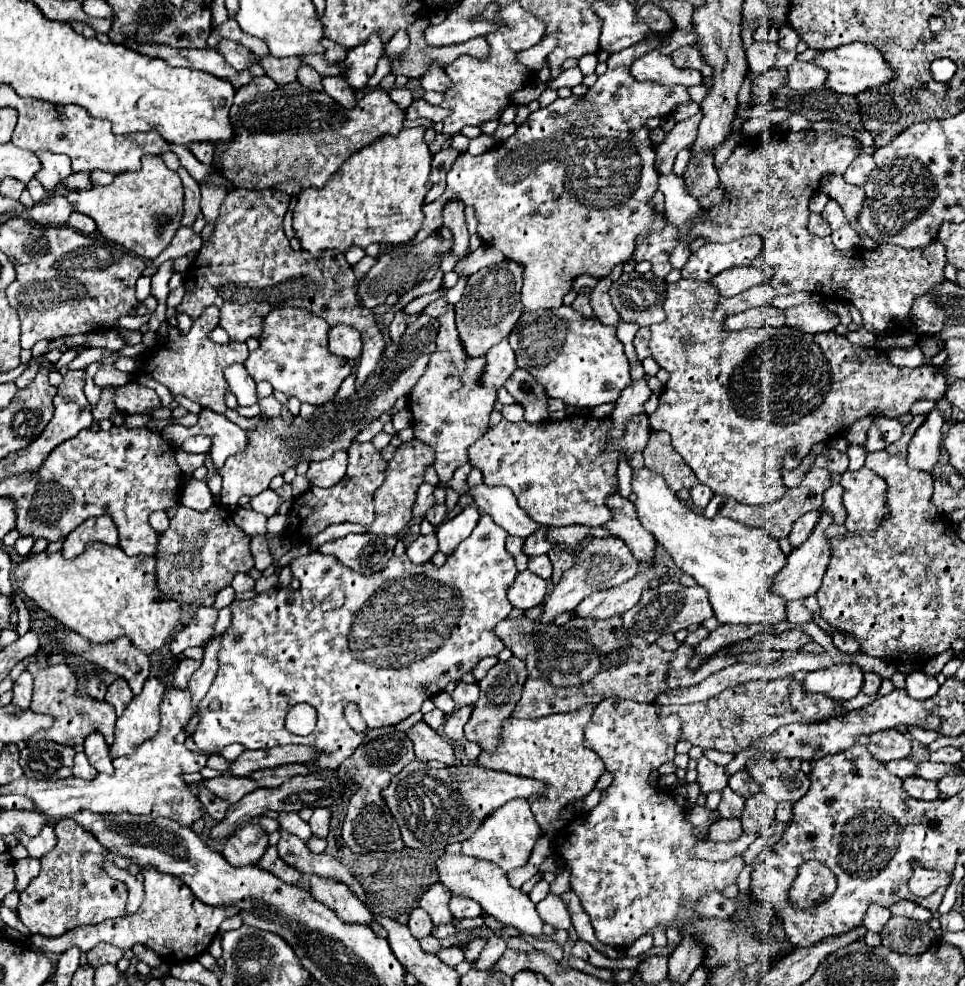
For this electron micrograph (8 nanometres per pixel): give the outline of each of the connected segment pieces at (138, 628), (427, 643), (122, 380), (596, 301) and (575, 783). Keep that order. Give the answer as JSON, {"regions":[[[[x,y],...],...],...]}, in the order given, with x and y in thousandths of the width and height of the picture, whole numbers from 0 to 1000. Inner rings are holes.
{"regions":[[[[92,551],[92,555],[80,563],[78,567],[65,567],[63,559],[59,561],[30,561],[16,577],[16,593],[32,608],[38,616],[49,620],[57,630],[65,632],[67,638],[74,638],[94,652],[109,652],[121,646],[132,644],[136,652],[150,660],[152,664],[167,658],[177,646],[185,626],[188,614],[181,608],[173,608],[161,595],[161,565],[156,563],[140,563],[134,565],[125,555],[115,555],[107,551]]],[[[501,522],[498,528],[496,528],[496,532],[490,537],[490,541],[472,557],[469,563],[463,565],[463,571],[457,577],[455,575],[451,577],[451,573],[447,573],[447,571],[430,573],[430,571],[426,571],[422,567],[422,563],[416,563],[416,565],[407,565],[397,579],[378,585],[378,583],[372,583],[372,581],[364,579],[355,571],[351,571],[351,567],[347,567],[343,563],[335,563],[331,559],[322,561],[322,563],[314,563],[314,565],[304,567],[302,569],[302,577],[304,577],[304,585],[308,585],[310,591],[312,591],[310,597],[285,595],[281,599],[264,603],[258,610],[241,610],[237,614],[239,622],[241,622],[241,628],[239,628],[237,638],[233,640],[233,646],[229,648],[229,658],[225,662],[227,678],[225,678],[223,691],[217,697],[217,703],[212,705],[210,713],[206,715],[208,731],[206,731],[206,735],[204,735],[202,743],[200,743],[202,756],[206,760],[210,760],[210,762],[217,762],[217,764],[225,764],[225,762],[229,762],[231,758],[235,758],[239,754],[250,754],[256,760],[277,760],[277,758],[285,758],[285,756],[324,756],[324,758],[328,758],[333,762],[333,768],[326,772],[326,776],[331,780],[341,780],[341,782],[349,780],[362,766],[366,766],[366,762],[376,754],[376,747],[378,747],[378,743],[368,743],[364,737],[360,737],[360,731],[358,731],[358,725],[355,725],[358,715],[370,713],[374,727],[380,731],[380,737],[403,737],[403,735],[411,735],[413,731],[420,731],[426,723],[434,721],[436,713],[440,709],[447,709],[449,705],[457,703],[457,699],[461,699],[465,691],[476,691],[480,683],[490,681],[490,676],[501,666],[517,664],[517,660],[521,658],[521,652],[517,652],[517,648],[513,648],[511,636],[519,628],[523,628],[530,622],[530,618],[532,618],[530,612],[527,612],[527,608],[525,608],[525,597],[532,593],[534,583],[536,583],[532,565],[523,557],[523,547],[525,547],[525,539],[521,539],[517,532],[513,532],[507,522]],[[457,593],[465,595],[467,597],[467,605],[472,605],[476,610],[457,610],[457,608],[463,608],[463,605],[457,605]],[[219,711],[227,713],[225,721],[217,719]],[[308,713],[318,713],[318,715],[322,715],[322,717],[328,719],[328,737],[318,747],[304,745],[293,735],[297,721],[304,715],[308,715]]],[[[116,357],[103,366],[107,372],[103,372],[103,376],[96,382],[96,388],[101,392],[125,392],[125,390],[132,390],[136,386],[134,378],[125,378],[117,372],[117,368],[121,364],[123,364],[123,360]]],[[[623,283],[619,287],[619,291],[612,295],[612,311],[617,322],[627,328],[627,330],[639,330],[641,328],[641,317],[637,315],[637,311],[633,309],[631,303],[631,291],[633,291],[633,283]]],[[[604,717],[594,725],[569,725],[561,729],[527,727],[521,733],[521,743],[519,743],[521,754],[515,758],[515,762],[513,764],[498,762],[498,766],[494,768],[494,776],[501,780],[552,788],[565,794],[563,808],[548,810],[554,833],[563,841],[569,841],[569,837],[577,831],[583,818],[600,810],[606,810],[615,802],[617,792],[627,782],[625,772],[615,762],[608,762],[604,758],[604,741],[615,725],[615,719],[617,717]]]]}

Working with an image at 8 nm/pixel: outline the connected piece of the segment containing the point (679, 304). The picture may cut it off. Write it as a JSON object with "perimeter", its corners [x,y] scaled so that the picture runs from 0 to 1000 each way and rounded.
{"perimeter":[[[706,283],[702,287],[693,287],[691,289],[691,297],[689,297],[689,307],[687,307],[687,315],[689,315],[689,326],[683,330],[675,330],[675,346],[673,346],[673,356],[675,362],[683,368],[683,372],[687,372],[695,382],[689,388],[689,397],[683,401],[683,413],[679,415],[679,419],[673,421],[675,427],[675,435],[677,437],[689,437],[695,441],[697,445],[697,453],[699,457],[710,466],[710,470],[720,478],[724,490],[733,492],[741,502],[751,502],[751,504],[760,504],[766,510],[774,510],[774,512],[791,512],[791,510],[801,510],[803,506],[811,504],[811,498],[816,498],[816,494],[811,492],[811,484],[809,484],[809,468],[816,461],[816,457],[820,453],[824,453],[828,457],[828,461],[836,461],[838,455],[849,449],[849,447],[859,447],[863,443],[872,443],[874,439],[878,439],[878,435],[888,427],[898,423],[905,417],[913,417],[919,423],[932,423],[942,419],[944,411],[952,405],[965,405],[965,407],[973,407],[979,401],[979,388],[977,388],[977,378],[971,378],[969,372],[965,370],[956,370],[950,374],[940,374],[940,372],[927,372],[921,368],[917,356],[911,358],[905,352],[886,352],[882,350],[876,342],[857,336],[857,338],[845,338],[845,340],[836,340],[832,336],[822,336],[820,332],[791,332],[791,334],[782,334],[782,336],[766,336],[766,338],[755,338],[749,336],[749,324],[751,319],[743,313],[743,303],[745,297],[741,295],[741,291],[737,287],[724,287],[724,285],[716,285],[716,283]]]}

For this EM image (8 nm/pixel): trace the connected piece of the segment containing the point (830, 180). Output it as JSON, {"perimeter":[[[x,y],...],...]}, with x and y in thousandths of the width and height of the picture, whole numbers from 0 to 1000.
{"perimeter":[[[855,177],[855,180],[851,182],[849,194],[857,196],[859,202],[863,202],[863,204],[867,204],[867,206],[872,208],[872,212],[874,212],[874,216],[876,216],[876,222],[878,222],[880,228],[888,234],[888,238],[890,238],[890,242],[892,242],[892,248],[894,248],[896,253],[907,253],[909,246],[907,246],[905,242],[901,242],[901,240],[896,238],[896,234],[894,234],[894,232],[890,230],[890,226],[888,226],[888,218],[890,218],[890,214],[892,214],[892,210],[894,210],[894,204],[896,204],[896,194],[894,194],[892,190],[880,188],[880,186],[878,186],[874,180],[869,180],[869,177]]]}

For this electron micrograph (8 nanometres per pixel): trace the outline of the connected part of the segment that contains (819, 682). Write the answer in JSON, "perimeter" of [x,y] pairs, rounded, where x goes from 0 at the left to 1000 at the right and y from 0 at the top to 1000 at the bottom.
{"perimeter":[[[861,674],[836,683],[832,697],[838,703],[853,703],[865,711],[878,711],[892,701],[894,681],[890,674]]]}

